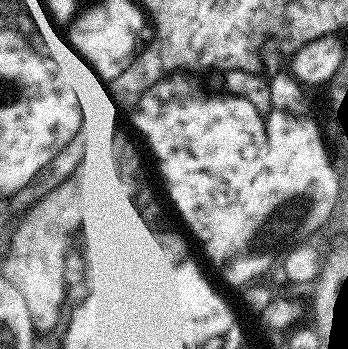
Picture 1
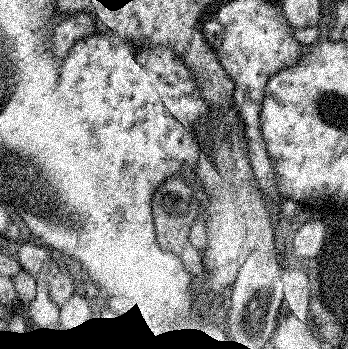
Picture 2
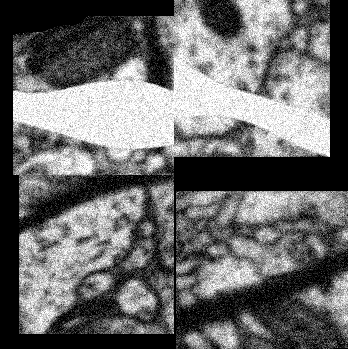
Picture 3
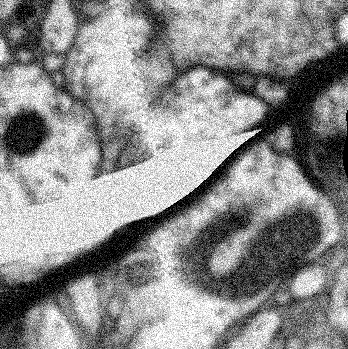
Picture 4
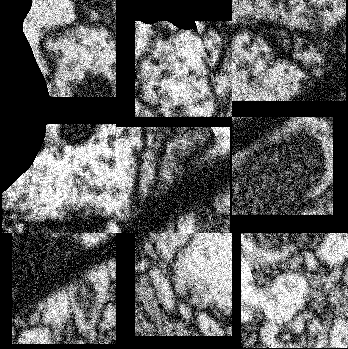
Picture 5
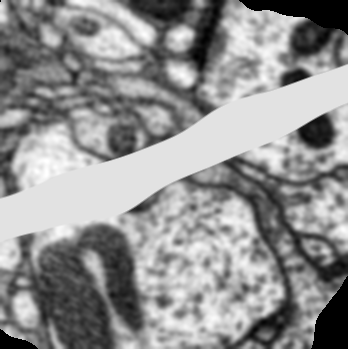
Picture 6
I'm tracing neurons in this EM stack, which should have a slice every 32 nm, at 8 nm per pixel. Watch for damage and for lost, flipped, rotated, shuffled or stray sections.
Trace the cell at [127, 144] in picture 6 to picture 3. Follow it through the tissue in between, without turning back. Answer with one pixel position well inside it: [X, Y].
[296, 253]

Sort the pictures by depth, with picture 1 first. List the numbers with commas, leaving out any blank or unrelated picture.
1, 2, 3, 4, 5, 6

